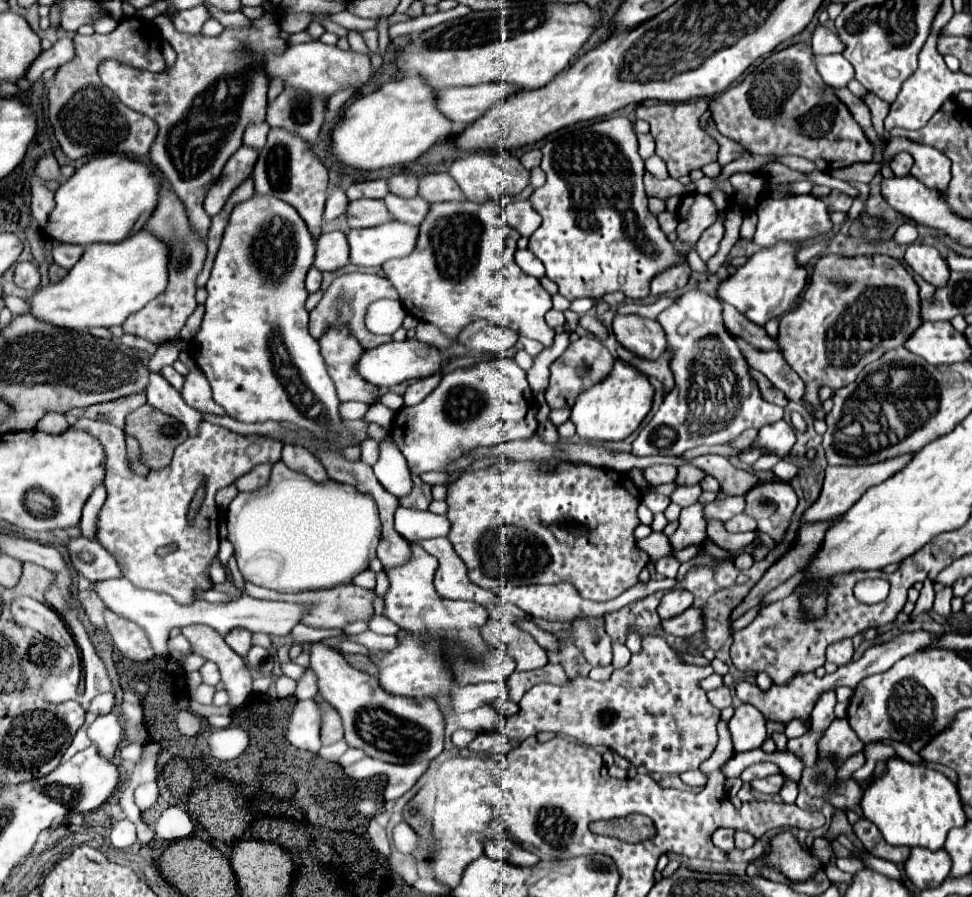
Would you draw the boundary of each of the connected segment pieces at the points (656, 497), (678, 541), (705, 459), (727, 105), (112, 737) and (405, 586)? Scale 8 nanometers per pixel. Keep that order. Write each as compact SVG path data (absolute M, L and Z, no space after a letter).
M650 493L642 496L642 503L644 503L644 505L646 505L653 514L664 512L664 507L669 505L670 502L670 497L656 493Z
M696 503L681 510L678 529L669 541L675 549L684 549L688 545L702 543L702 539L706 539L706 521L702 519L702 505Z
M702 455L688 461L694 467L702 469L704 473L712 475L718 479L720 483L720 493L724 495L744 495L744 491L748 491L748 487L754 487L760 479L748 471L736 469L726 457L722 455Z
M794 43L782 51L774 51L770 57L760 61L756 69L752 69L740 83L724 93L716 95L710 101L712 117L722 135L738 141L746 151L760 155L798 155L816 163L820 171L834 171L854 163L868 163L874 155L874 145L862 131L862 127L854 121L848 107L832 91L826 91L824 81L814 65L812 47L806 43Z
M112 711L108 715L98 715L96 721L88 727L88 737L100 749L100 753L110 759L124 737L124 727L118 713Z
M412 543L412 557L406 565L396 567L392 571L388 571L388 579L390 579L390 591L384 597L386 609L384 615L394 621L400 629L408 631L408 633L420 633L424 635L424 641L428 643L428 647L432 651L438 651L442 655L442 659L448 663L448 669L452 673L452 677L456 679L456 683L460 685L468 685L468 683L482 683L482 681L506 681L510 677L510 673L516 669L516 661L512 657L508 657L504 651L488 645L482 635L480 635L480 625L486 623L486 609L472 603L472 601L450 601L444 599L436 593L434 589L434 571L438 567L438 561L428 555L420 545Z

